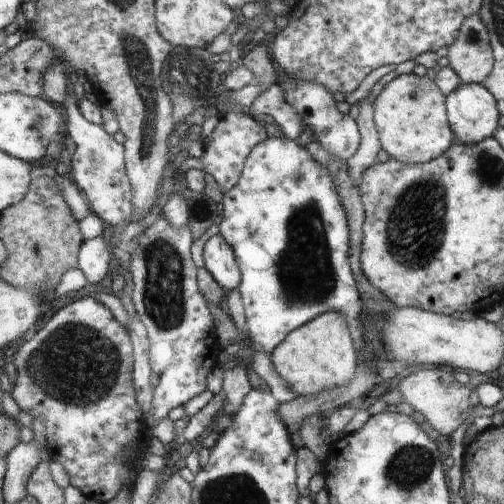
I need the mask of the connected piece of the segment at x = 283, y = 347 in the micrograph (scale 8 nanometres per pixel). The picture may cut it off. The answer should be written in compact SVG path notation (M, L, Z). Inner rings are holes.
M324 312L304 327L298 327L271 352L271 362L276 375L296 397L316 396L334 386L346 386L354 378L357 351L345 316L341 312Z

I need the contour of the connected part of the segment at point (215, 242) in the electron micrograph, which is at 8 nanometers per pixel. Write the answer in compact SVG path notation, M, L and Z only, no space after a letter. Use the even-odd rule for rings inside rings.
M220 232L205 244L205 266L228 291L242 286L243 274L237 252Z

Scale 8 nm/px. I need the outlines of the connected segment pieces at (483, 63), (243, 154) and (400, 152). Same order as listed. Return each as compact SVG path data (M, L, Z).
M478 15L468 16L458 38L448 47L446 54L450 68L458 74L462 83L483 84L493 72L496 58L485 21Z
M230 112L220 116L211 137L212 140L207 148L204 148L201 160L206 166L206 172L210 173L224 190L232 191L241 182L241 174L245 171L254 148L266 140L266 132L250 118L249 113Z
M414 73L402 74L386 84L374 100L381 148L392 159L406 164L424 164L437 159L454 143L454 133L444 110L444 95L436 81Z

